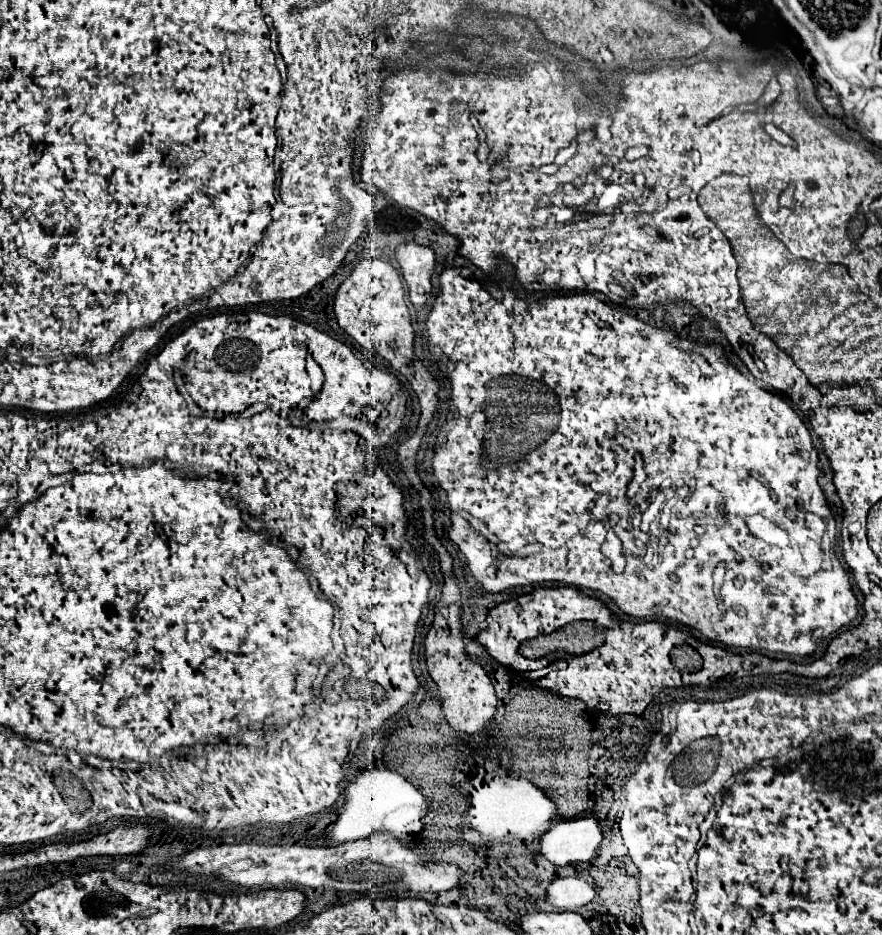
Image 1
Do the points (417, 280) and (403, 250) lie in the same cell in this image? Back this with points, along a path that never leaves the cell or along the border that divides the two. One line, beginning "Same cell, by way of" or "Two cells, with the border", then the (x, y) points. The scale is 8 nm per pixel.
Same cell, by way of (416, 265)

